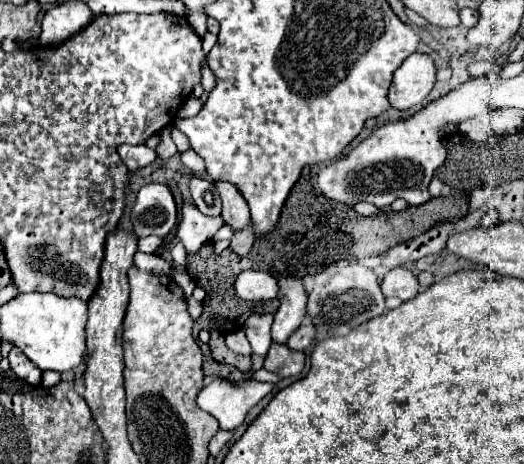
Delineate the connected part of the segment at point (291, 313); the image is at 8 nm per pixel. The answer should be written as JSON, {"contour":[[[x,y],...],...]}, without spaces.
{"contour":[[[277,277],[281,283],[281,307],[275,313],[275,321],[271,327],[271,337],[275,343],[287,343],[289,335],[301,325],[305,317],[307,291],[301,287],[299,279],[293,277]]]}

